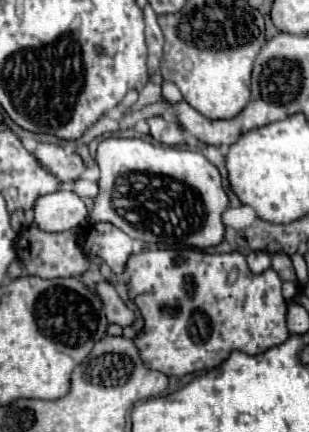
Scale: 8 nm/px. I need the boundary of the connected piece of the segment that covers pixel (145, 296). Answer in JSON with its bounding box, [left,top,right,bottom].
[126,251,290,377]

